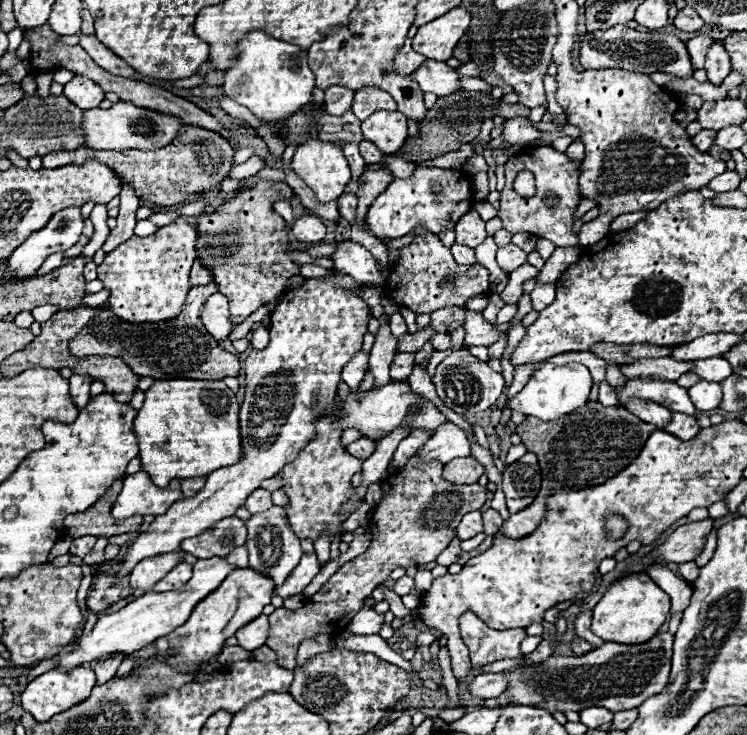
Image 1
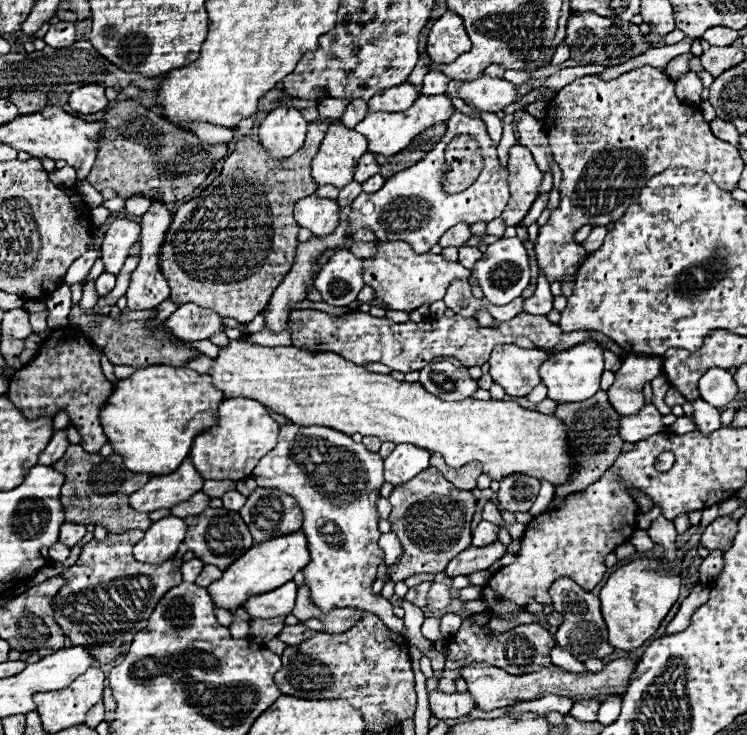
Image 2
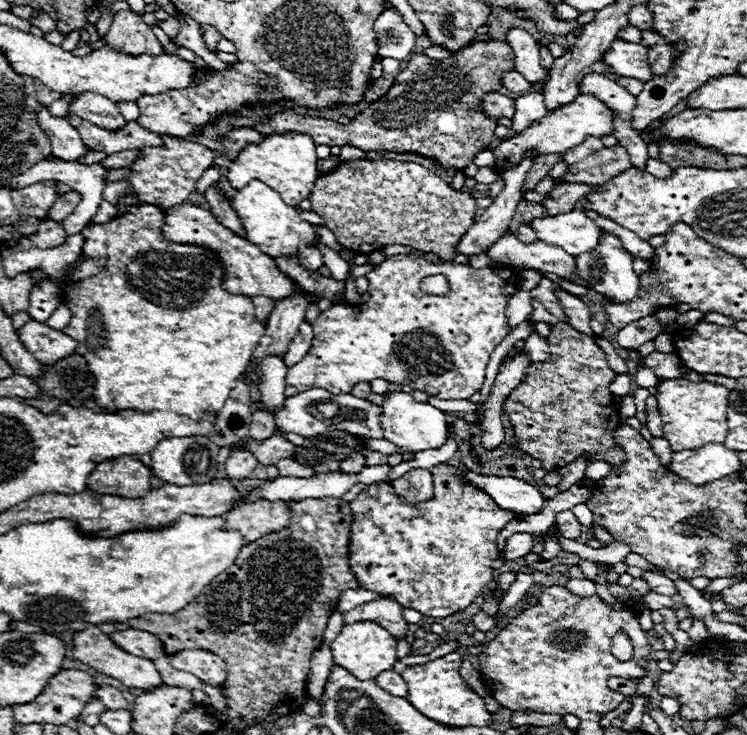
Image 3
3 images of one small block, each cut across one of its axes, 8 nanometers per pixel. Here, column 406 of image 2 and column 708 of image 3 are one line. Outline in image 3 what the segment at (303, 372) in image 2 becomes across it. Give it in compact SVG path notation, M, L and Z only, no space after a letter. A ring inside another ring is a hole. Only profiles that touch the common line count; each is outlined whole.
M664 380L658 386L658 410L662 418L664 438L670 442L674 452L678 450L696 450L704 444L722 444L730 432L726 426L726 406L728 390L720 384L710 382L690 382L690 380Z

